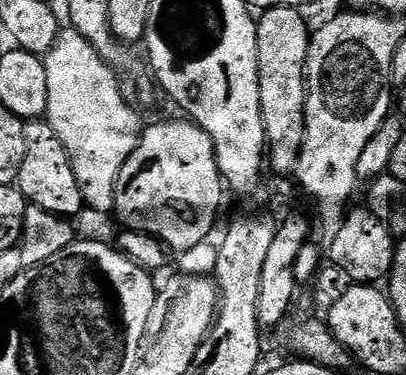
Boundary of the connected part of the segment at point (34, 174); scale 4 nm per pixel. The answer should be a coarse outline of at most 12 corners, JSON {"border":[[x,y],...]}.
{"border":[[40,118],[25,123],[17,181],[32,208],[75,218],[85,205],[71,155]]}

